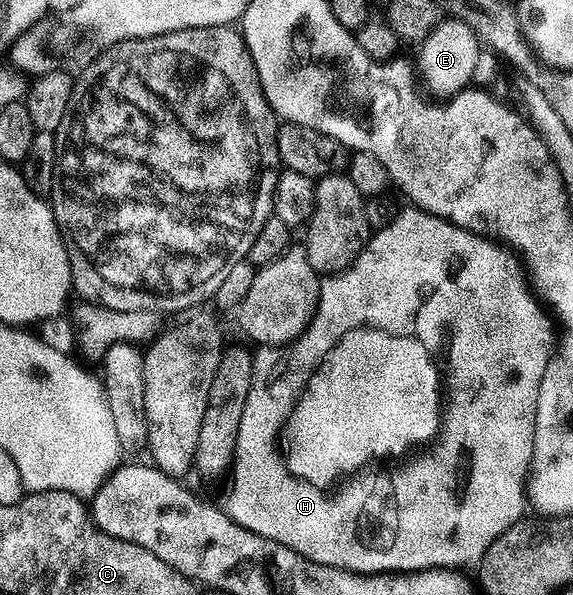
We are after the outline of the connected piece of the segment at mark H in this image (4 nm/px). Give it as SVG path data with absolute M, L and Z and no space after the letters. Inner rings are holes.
M416 208L398 209L395 220L387 228L376 231L365 243L359 256L351 265L339 274L331 274L321 278L321 299L317 301L317 311L309 326L297 339L288 346L263 346L253 354L253 379L251 390L247 392L247 404L243 404L243 420L239 420L237 429L237 447L233 453L231 479L233 487L229 490L229 506L227 513L243 528L247 528L259 536L267 536L267 540L275 540L295 552L299 556L307 556L307 560L315 560L315 564L327 564L331 568L363 571L365 573L387 572L390 570L421 570L423 567L451 565L455 568L469 568L480 563L481 557L491 548L491 544L500 534L507 532L511 524L515 524L527 510L525 480L529 467L529 456L533 451L533 429L535 428L535 404L539 396L539 380L551 357L551 349L555 344L555 328L549 324L546 309L531 293L527 275L514 251L502 243L480 233L465 230L446 218L429 214L426 210Z

